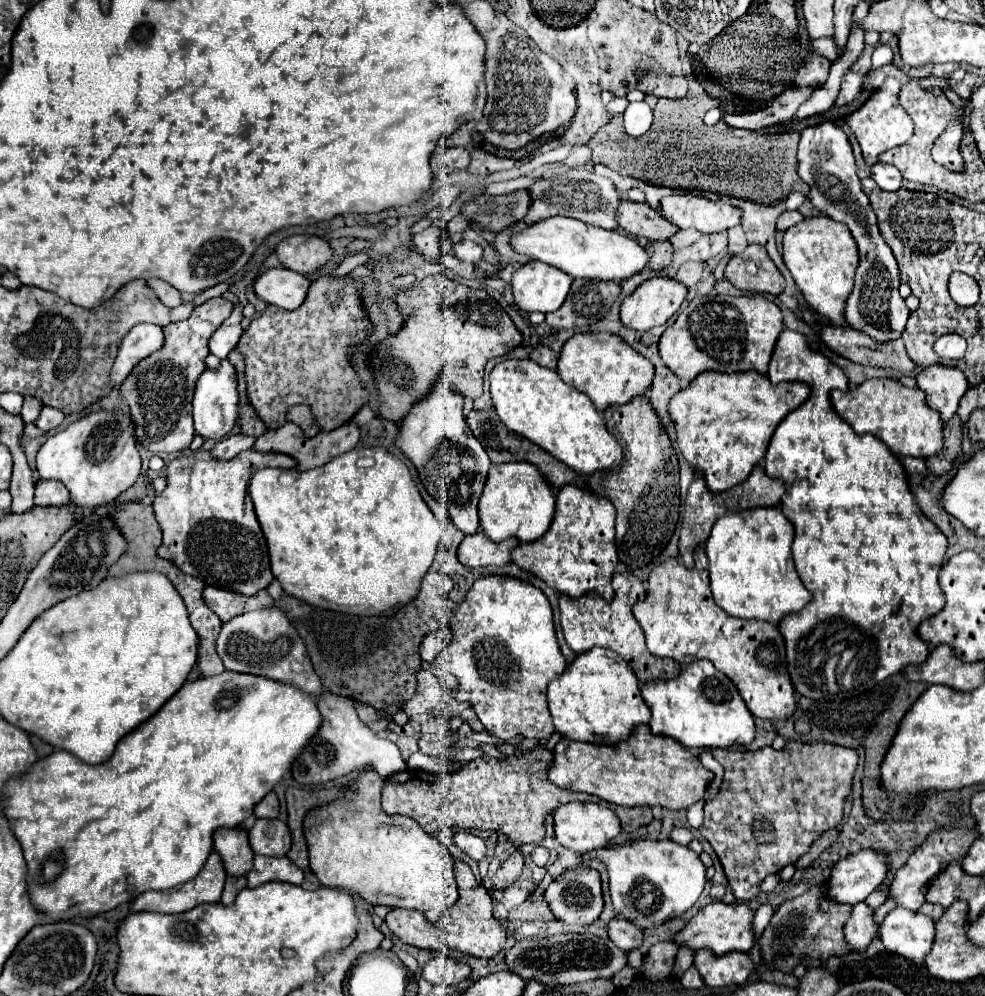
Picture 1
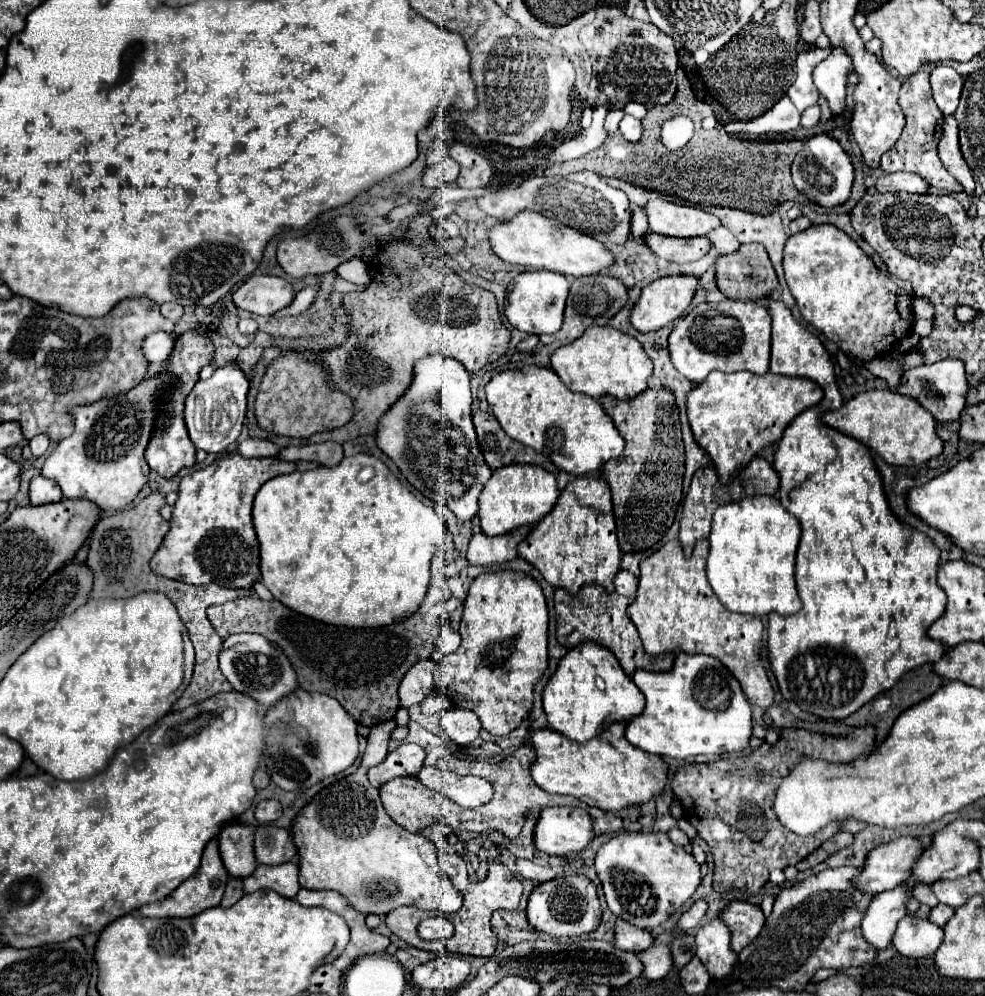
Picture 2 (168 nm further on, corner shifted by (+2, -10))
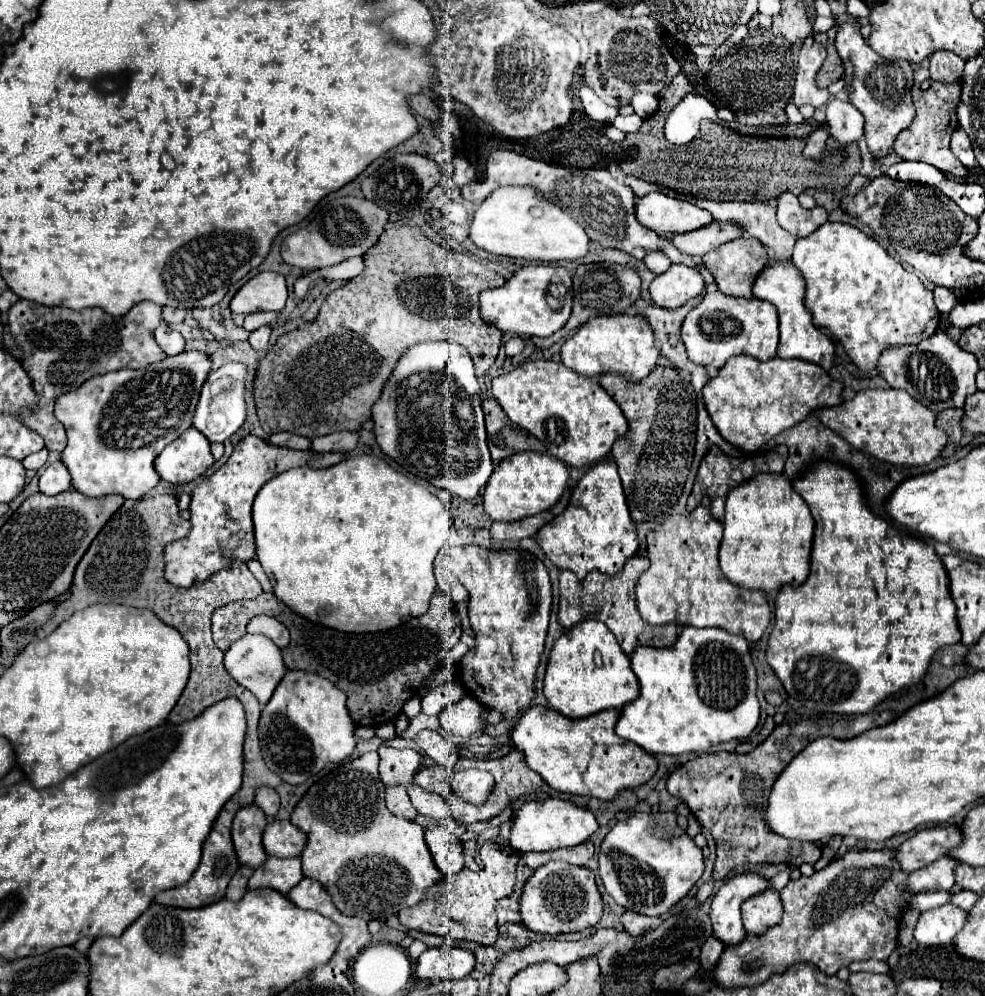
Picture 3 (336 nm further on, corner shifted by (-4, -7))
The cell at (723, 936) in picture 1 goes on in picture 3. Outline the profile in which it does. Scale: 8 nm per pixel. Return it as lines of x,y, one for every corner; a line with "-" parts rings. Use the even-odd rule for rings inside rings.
761,891
753,897
749,897
743,905
743,925
747,935
763,935
769,927
777,925
781,921
781,901
779,893
775,891

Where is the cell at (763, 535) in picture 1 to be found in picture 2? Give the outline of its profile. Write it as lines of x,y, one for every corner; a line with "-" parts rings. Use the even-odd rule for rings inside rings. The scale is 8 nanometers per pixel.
755,496
743,498
739,502
725,504
715,510
713,526
711,526
711,550
707,560
707,578
717,594
717,598
725,604
727,610
739,614
767,616
769,612
779,612
781,616
795,614
799,606
799,596
795,590
795,554
801,538
799,520
783,510
777,496

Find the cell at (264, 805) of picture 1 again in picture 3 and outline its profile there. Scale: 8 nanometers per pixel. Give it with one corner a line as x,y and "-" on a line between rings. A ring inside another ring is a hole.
261,787
261,791
257,791
257,795
255,795
255,805
259,805
265,811
265,815
271,815
271,817
277,815
277,811
279,811
277,791

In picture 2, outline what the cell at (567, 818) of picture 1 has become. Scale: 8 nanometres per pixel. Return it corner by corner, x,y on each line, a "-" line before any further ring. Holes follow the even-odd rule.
549,806
533,828
533,844
549,856
581,852
593,838
593,822
583,808

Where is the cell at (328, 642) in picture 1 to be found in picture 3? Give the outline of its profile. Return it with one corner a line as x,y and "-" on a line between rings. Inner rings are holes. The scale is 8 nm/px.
261,593
255,599
249,601
233,601
227,603
219,609
215,609
213,613
213,641
215,645
225,651
229,647
229,643
233,643
233,639
239,639
241,635
245,635
245,625
255,617
255,615
269,615
275,617
277,621
281,621
289,633
291,633
291,643
285,649
283,661
287,665
289,671
307,671
307,673
317,673
325,679
329,679
335,687
339,687
341,691
347,693
347,707
351,717
355,719
357,725
367,725
367,727
381,727
385,723
391,723
397,719
397,715
401,713
403,705
407,699
415,697
417,691
421,689
423,677
427,677
447,655
449,649
453,649
461,637
461,625
459,625
459,617
455,611
455,605
451,601
449,595
445,593
435,593
431,597
429,609
427,613
409,619
409,625
399,625
395,629
389,631
379,631
379,633
365,633
365,635
357,635
357,633
341,633
329,627
321,627
319,623
313,623
297,613
293,613
285,603
281,603
273,593

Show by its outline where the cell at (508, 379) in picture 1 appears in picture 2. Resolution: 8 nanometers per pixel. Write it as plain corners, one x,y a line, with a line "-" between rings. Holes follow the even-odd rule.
523,366
499,372
485,386
485,392
491,412
497,416
503,430
517,442
551,458
551,462
567,474
589,474
607,460
619,458
625,448
623,438
603,406
587,398
587,394
567,390
551,368

